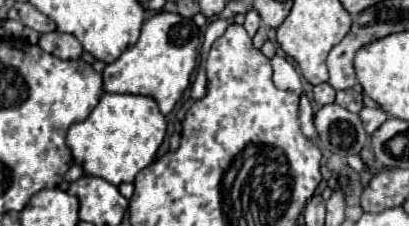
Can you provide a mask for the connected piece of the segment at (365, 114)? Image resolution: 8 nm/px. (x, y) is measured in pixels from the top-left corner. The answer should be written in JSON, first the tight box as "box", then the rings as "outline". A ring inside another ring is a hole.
{"box":[358,106,388,134],"outline":[[[366,106],[360,110],[358,116],[360,116],[360,120],[362,120],[362,124],[364,124],[368,134],[372,134],[388,118],[388,114],[384,110],[380,110],[380,108],[366,108]]]}

